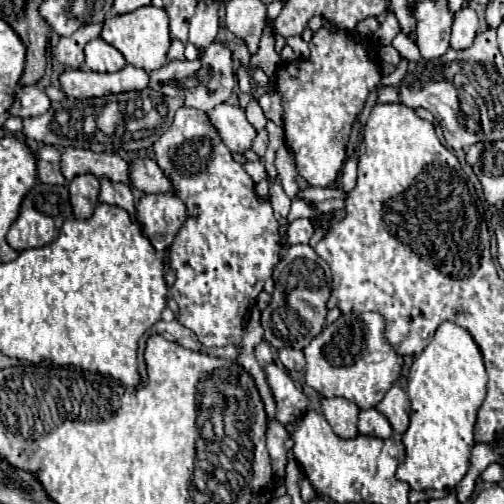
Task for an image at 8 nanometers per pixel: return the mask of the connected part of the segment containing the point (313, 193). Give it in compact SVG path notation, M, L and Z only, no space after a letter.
M317 187L303 189L299 197L306 202L322 202L327 199L327 191L317 190Z

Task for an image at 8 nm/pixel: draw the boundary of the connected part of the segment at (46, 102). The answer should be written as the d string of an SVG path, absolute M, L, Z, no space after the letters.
M26 86L16 90L14 104L10 106L12 116L20 118L32 118L32 116L42 116L46 110L50 110L52 100L36 86Z

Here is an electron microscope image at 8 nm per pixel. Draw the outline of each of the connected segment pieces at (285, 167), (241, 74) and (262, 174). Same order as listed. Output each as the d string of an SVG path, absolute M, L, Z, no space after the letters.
M282 144L278 150L276 150L276 170L278 170L278 178L280 178L280 184L284 188L284 192L296 200L296 194L300 192L298 184L296 184L296 164L294 164L294 158L292 158L292 152Z
M241 63L237 67L236 78L241 92L251 94L250 78L246 68Z
M246 162L246 164L244 164L244 170L252 176L254 182L260 182L260 180L264 180L264 178L268 176L268 174L266 174L266 168L260 166L258 162Z

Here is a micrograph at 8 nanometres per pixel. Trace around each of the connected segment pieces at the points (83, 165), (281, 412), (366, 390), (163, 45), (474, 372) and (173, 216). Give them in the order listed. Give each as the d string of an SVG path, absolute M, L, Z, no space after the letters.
M60 148L60 152L62 174L66 180L72 180L80 174L94 174L96 178L130 184L130 164L120 154L98 154L82 148Z
M274 362L266 366L268 384L272 388L274 400L278 404L278 422L280 424L294 424L298 420L298 414L304 414L308 410L308 398L302 390L294 386L290 376L280 370Z
M350 312L342 314L336 322L326 326L304 348L306 354L306 384L318 390L320 396L342 396L354 402L360 410L374 408L388 388L400 378L404 358L386 342L382 314Z
M142 6L130 14L122 16L110 16L104 20L102 38L110 42L116 50L120 50L128 64L142 68L146 72L158 70L166 64L166 54L170 48L170 32L168 32L168 14L162 8L156 6Z
M454 322L440 324L434 340L410 368L410 428L402 436L406 458L396 470L398 480L410 484L414 490L442 490L454 488L466 476L470 468L470 452L476 444L476 412L486 398L486 382L488 374L484 358L470 332Z
M144 194L136 206L138 222L158 252L164 252L186 220L186 206L172 194Z

